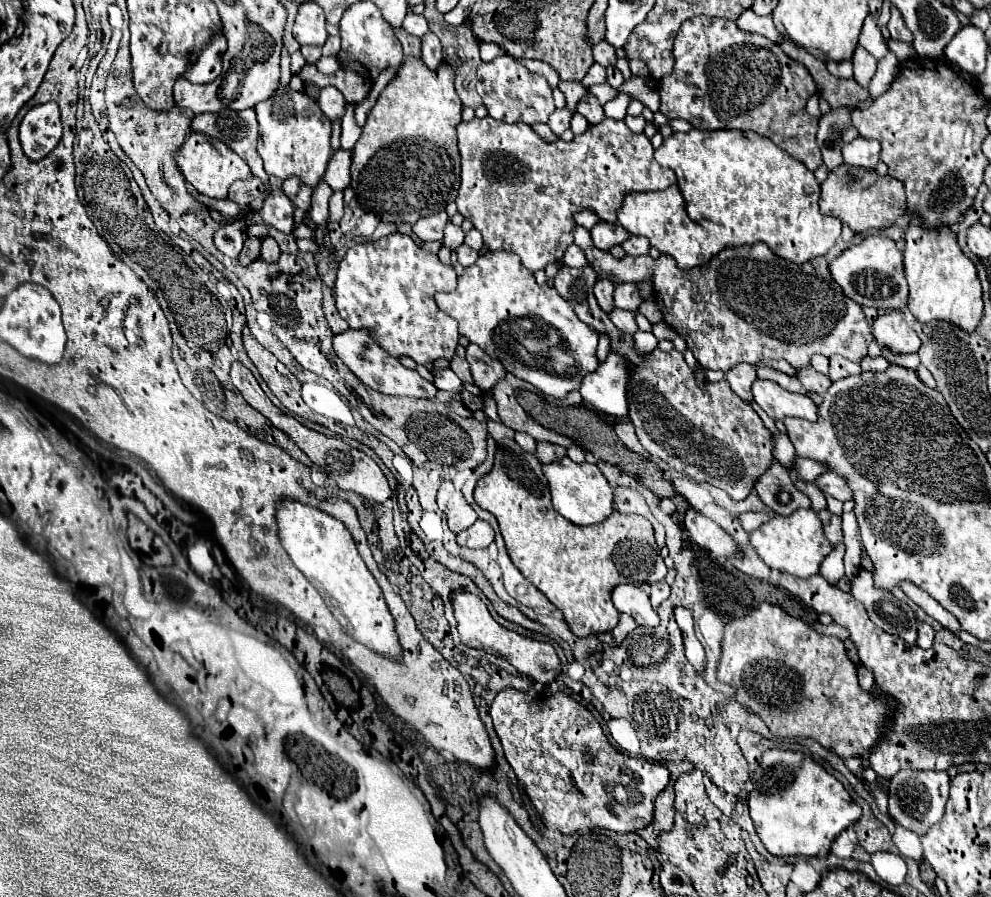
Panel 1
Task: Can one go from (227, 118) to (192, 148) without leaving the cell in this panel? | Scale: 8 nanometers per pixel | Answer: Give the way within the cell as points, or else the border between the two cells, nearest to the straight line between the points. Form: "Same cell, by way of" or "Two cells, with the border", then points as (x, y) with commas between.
Two cells, with the border (193, 132), (210, 135), (219, 139), (219, 141), (223, 141), (229, 149), (232, 149), (249, 164), (254, 176)

